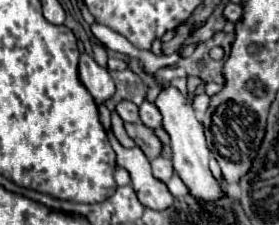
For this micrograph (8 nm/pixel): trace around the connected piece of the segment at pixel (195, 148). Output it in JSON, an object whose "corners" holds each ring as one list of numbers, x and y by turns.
{"corners":[[161,83,161,91,155,99,155,105,159,109,159,113,163,115,163,129,169,133,171,137,171,149,173,149,173,167,175,173,185,181,185,185,189,187,191,195,203,201,211,201,211,199,219,199,223,197,217,181,213,179,211,171,209,171,209,159,211,153,205,145,205,135,203,135,203,125,197,119,191,101,185,99,173,85,169,83]]}

